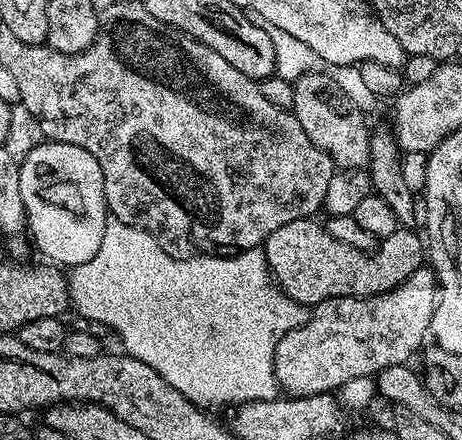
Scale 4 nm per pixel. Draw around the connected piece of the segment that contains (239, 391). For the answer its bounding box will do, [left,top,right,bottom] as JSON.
[69,219,308,410]

